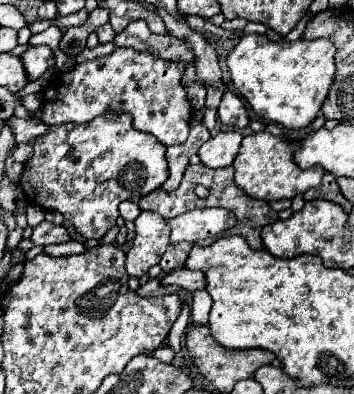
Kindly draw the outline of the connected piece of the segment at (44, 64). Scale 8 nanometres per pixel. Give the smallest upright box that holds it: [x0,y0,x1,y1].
[23,45,55,81]

